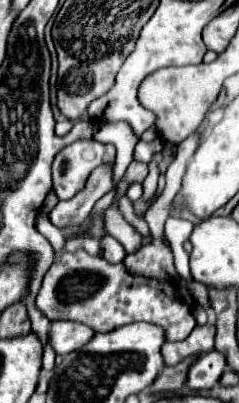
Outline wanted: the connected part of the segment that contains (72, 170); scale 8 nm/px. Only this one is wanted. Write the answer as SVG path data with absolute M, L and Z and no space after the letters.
M80 139L76 143L70 143L68 147L64 147L54 163L52 163L52 181L54 181L54 193L58 195L58 199L72 199L86 183L88 175L102 163L112 163L116 159L116 149L114 145L108 143L98 143L96 139Z

